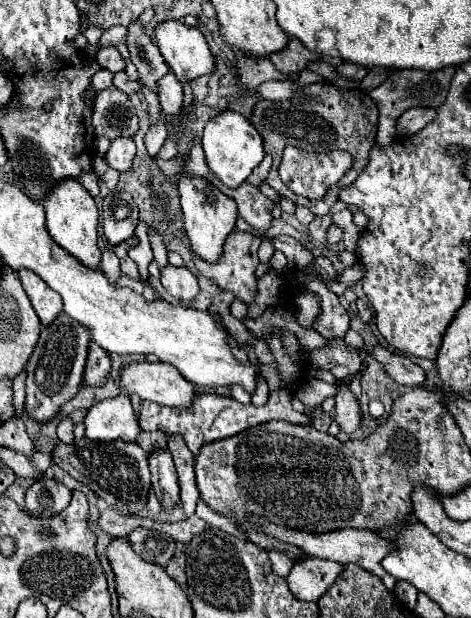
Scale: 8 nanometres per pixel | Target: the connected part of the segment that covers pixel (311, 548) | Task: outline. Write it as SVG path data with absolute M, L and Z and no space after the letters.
M264 522L262 530L266 534L270 534L272 538L278 538L282 542L294 544L298 548L302 548L306 554L314 556L314 558L324 558L324 560L334 560L340 564L358 564L364 570L380 576L386 584L388 590L392 590L396 586L396 580L392 580L392 576L382 568L382 558L388 556L392 550L396 550L396 544L392 540L386 540L382 536L378 536L372 530L358 530L358 528L346 528L346 530L334 530L334 532L326 532L326 534L310 534L310 532L300 532L300 530L288 530L288 528L278 528L274 524Z

